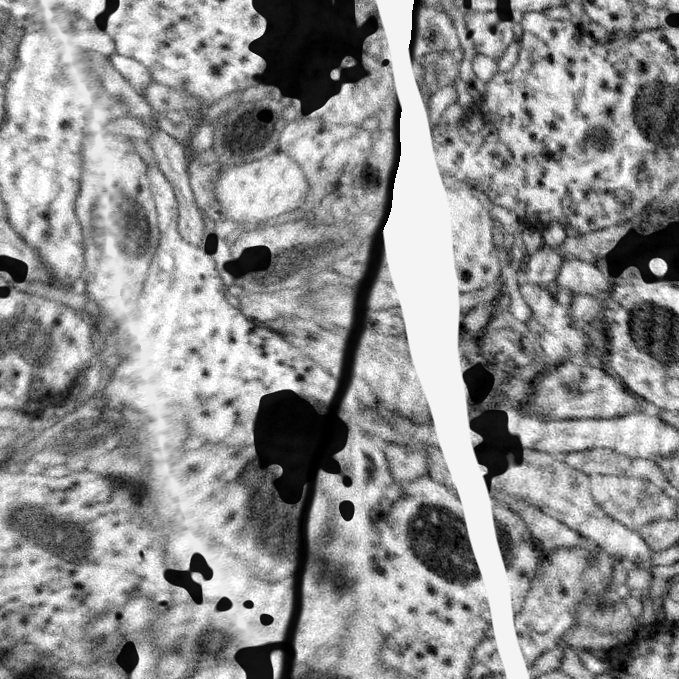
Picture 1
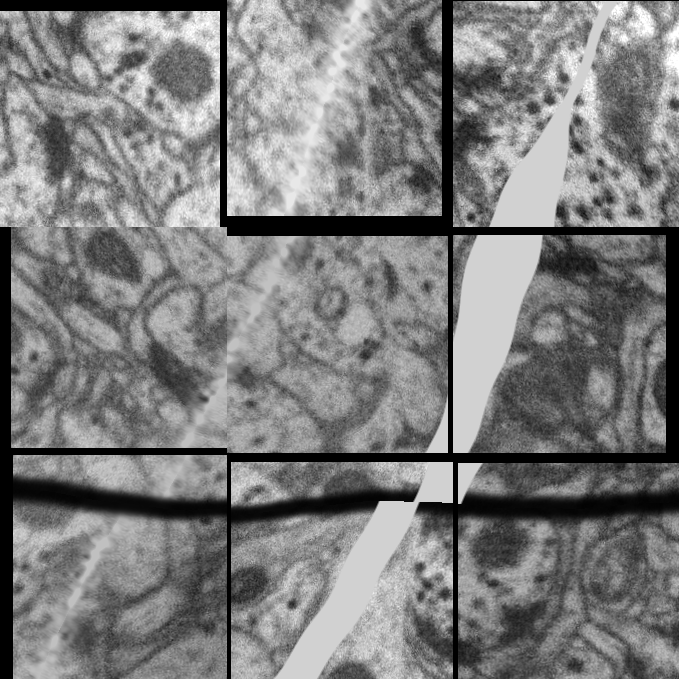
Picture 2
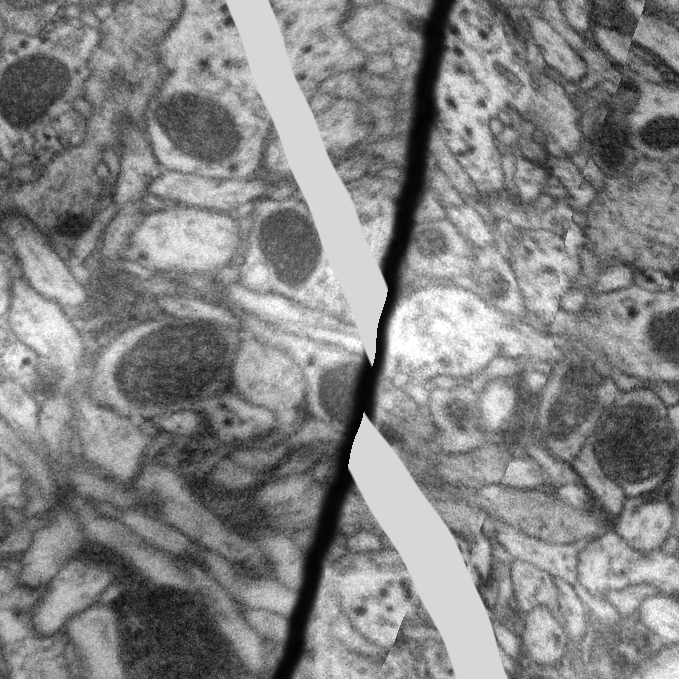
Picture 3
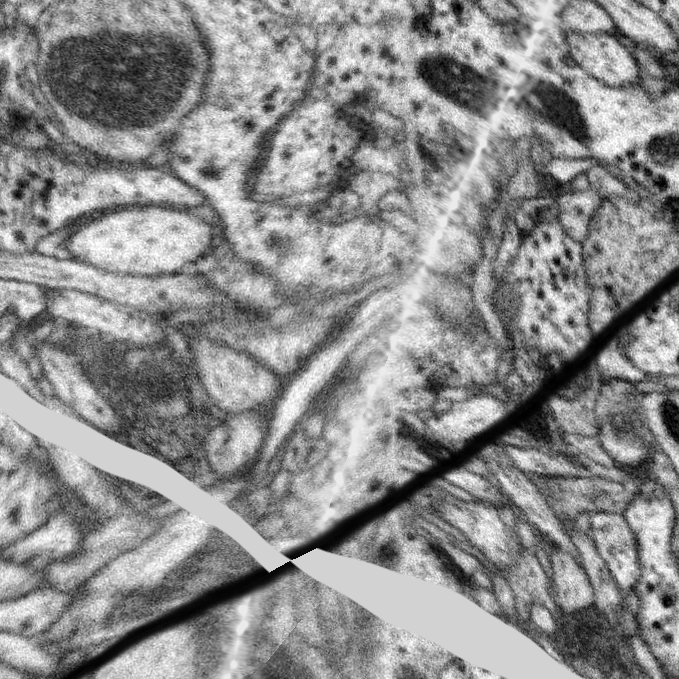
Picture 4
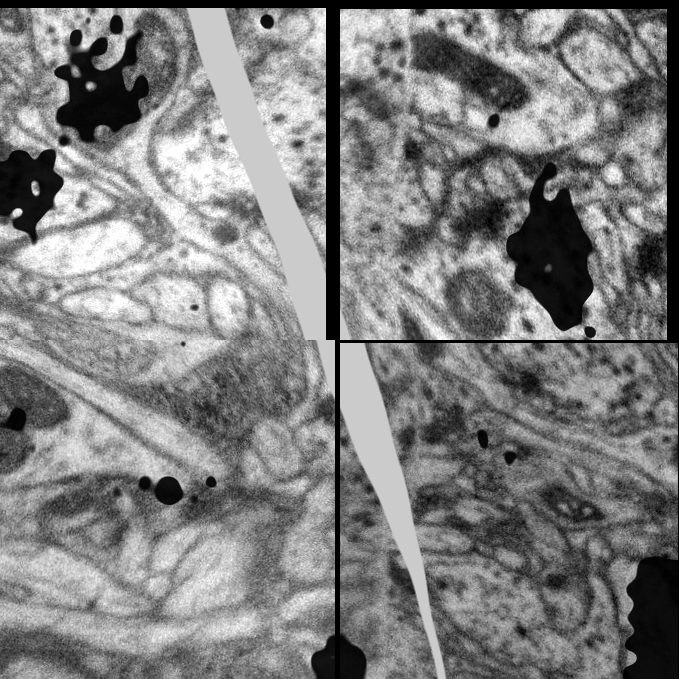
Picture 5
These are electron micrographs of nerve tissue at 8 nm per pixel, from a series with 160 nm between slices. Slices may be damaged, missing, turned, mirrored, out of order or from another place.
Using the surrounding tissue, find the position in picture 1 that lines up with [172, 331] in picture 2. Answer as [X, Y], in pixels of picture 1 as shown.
[164, 305]

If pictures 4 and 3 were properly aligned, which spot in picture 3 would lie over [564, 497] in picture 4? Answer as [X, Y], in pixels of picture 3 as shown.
[551, 522]

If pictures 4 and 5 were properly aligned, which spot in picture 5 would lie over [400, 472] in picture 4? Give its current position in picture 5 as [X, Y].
[414, 496]

